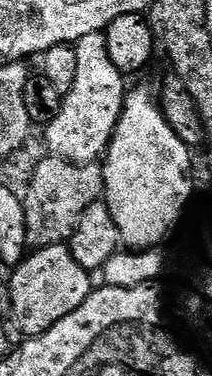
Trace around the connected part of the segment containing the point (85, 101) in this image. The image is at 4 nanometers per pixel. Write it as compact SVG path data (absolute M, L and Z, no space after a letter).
M103 33L85 35L74 42L73 48L77 65L73 87L67 90L54 117L46 122L46 152L72 163L91 163L106 150L111 132L123 111L125 77L113 67L113 59L109 59Z

